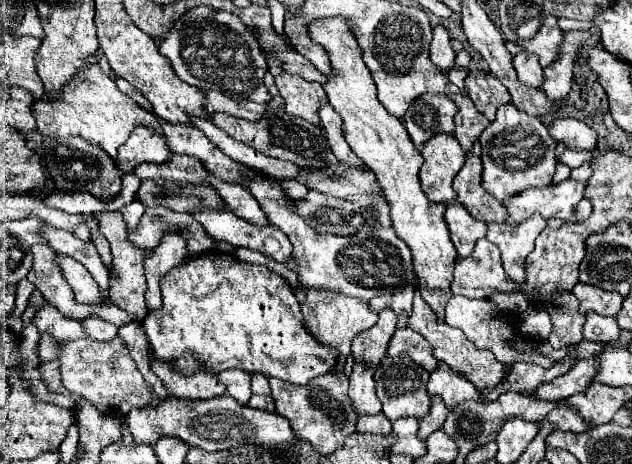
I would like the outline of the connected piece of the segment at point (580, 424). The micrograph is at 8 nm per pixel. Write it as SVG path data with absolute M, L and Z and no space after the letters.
M557 407L555 411L551 411L551 415L547 415L547 419L543 419L543 423L551 423L553 431L577 430L577 433L588 431L583 419L569 407Z

